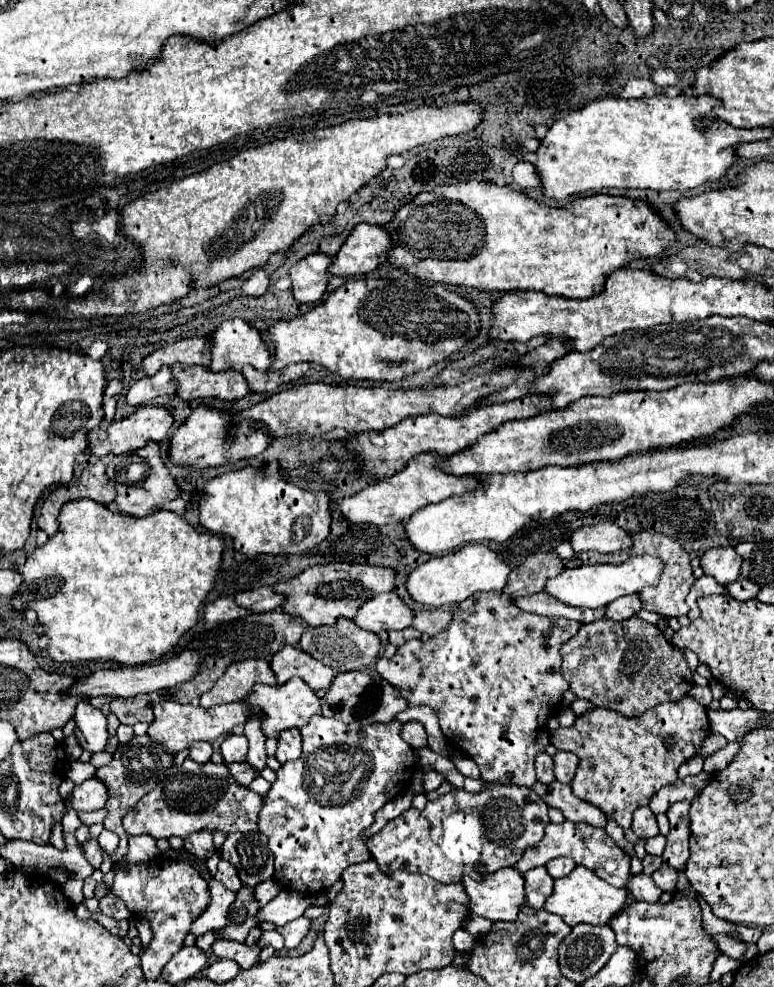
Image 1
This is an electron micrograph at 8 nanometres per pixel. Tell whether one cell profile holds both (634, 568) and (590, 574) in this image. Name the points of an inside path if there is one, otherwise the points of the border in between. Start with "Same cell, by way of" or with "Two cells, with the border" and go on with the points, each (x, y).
Same cell, by way of (612, 577)

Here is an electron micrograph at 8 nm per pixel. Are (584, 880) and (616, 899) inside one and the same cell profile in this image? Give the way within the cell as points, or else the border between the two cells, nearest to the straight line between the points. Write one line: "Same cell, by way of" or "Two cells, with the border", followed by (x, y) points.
Same cell, by way of (600, 904)

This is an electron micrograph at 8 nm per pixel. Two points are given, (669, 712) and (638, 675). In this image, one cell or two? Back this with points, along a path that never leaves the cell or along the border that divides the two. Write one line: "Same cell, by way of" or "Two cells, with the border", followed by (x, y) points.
Two cells, with the border (597, 707), (616, 711), (616, 713), (621, 713), (626, 717), (639, 717), (654, 707), (667, 702), (680, 702), (684, 697), (688, 696)

